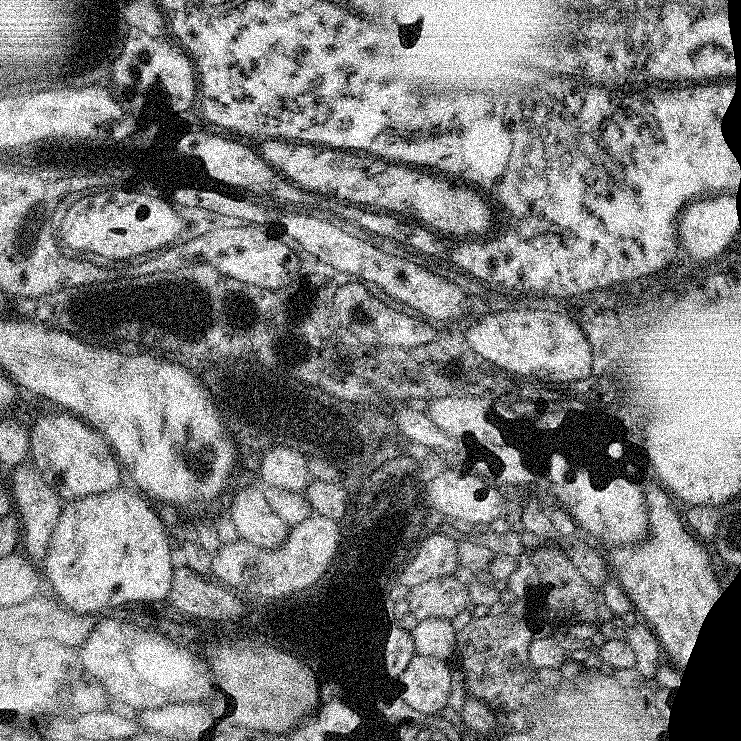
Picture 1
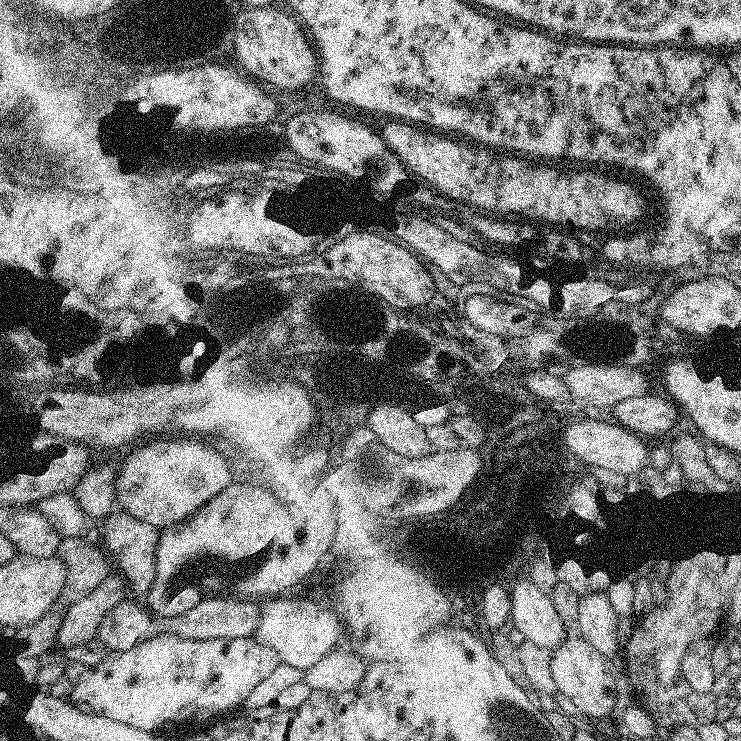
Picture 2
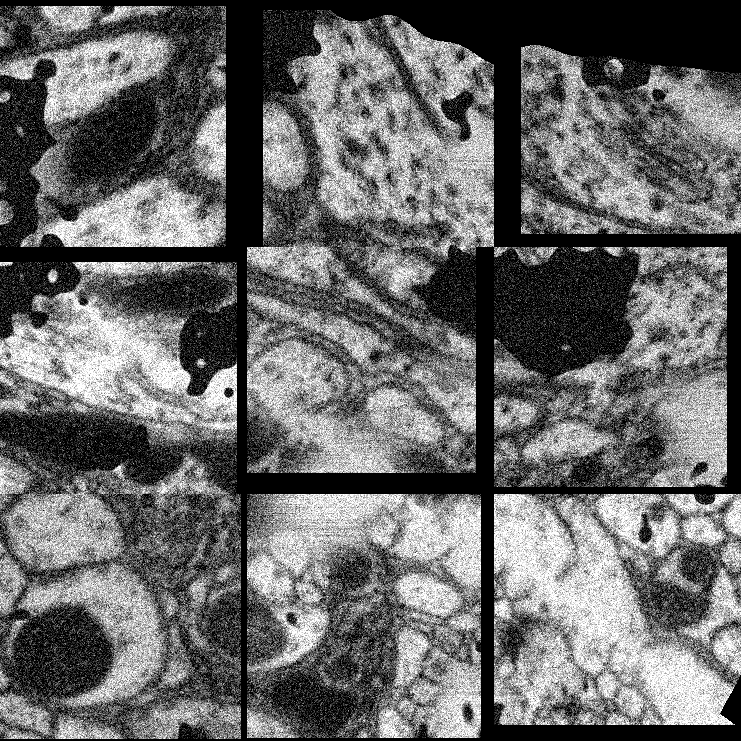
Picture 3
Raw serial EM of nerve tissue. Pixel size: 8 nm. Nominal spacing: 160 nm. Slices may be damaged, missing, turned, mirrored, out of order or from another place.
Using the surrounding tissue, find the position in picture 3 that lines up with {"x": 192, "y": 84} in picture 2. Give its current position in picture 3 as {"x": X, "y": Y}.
{"x": 71, "y": 227}

